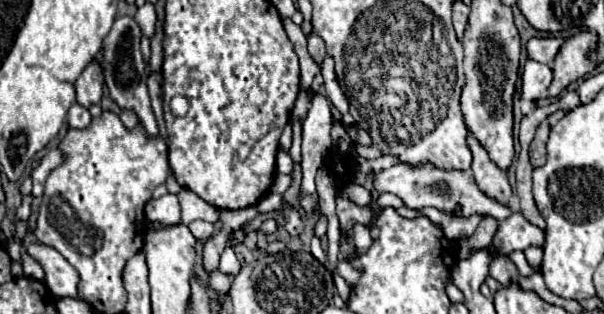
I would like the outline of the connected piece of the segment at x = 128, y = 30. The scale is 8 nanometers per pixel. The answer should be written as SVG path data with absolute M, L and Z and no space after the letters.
M121 16L113 22L111 32L103 38L103 72L105 72L105 82L109 88L111 98L121 106L121 108L129 108L133 110L139 120L143 122L145 130L149 136L159 134L157 130L157 122L155 122L155 114L151 110L151 100L149 100L149 92L147 92L147 70L145 70L145 62L141 58L141 28L139 24L129 18L129 16Z

